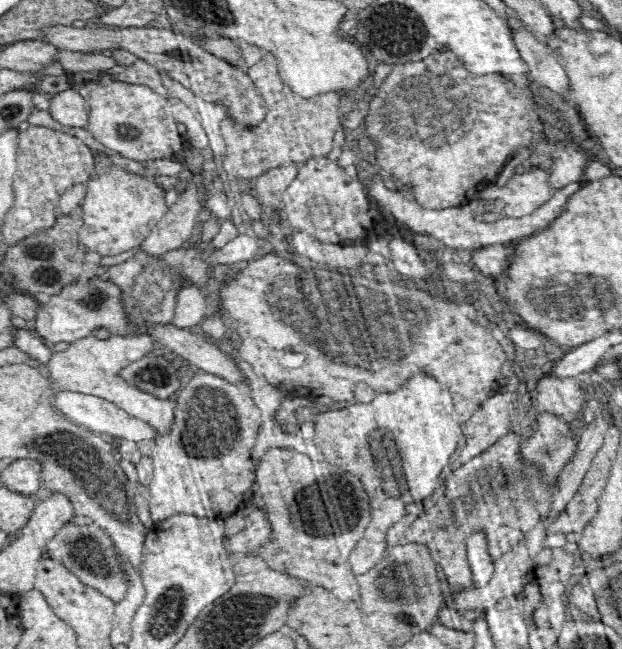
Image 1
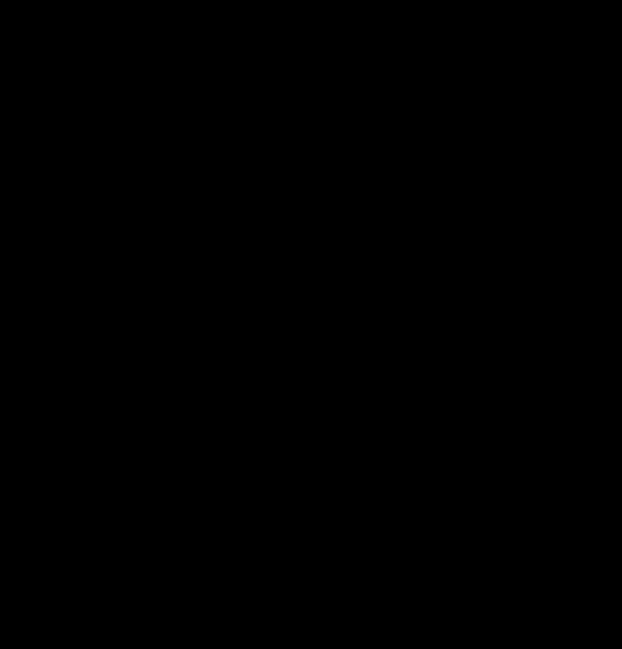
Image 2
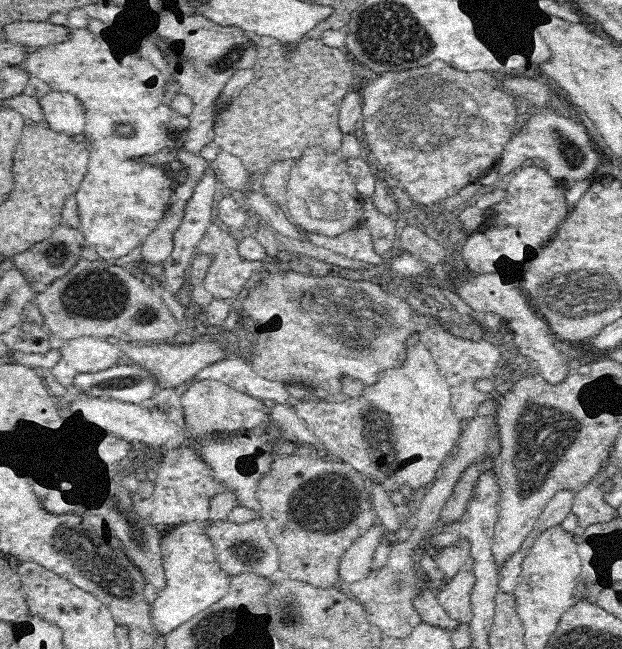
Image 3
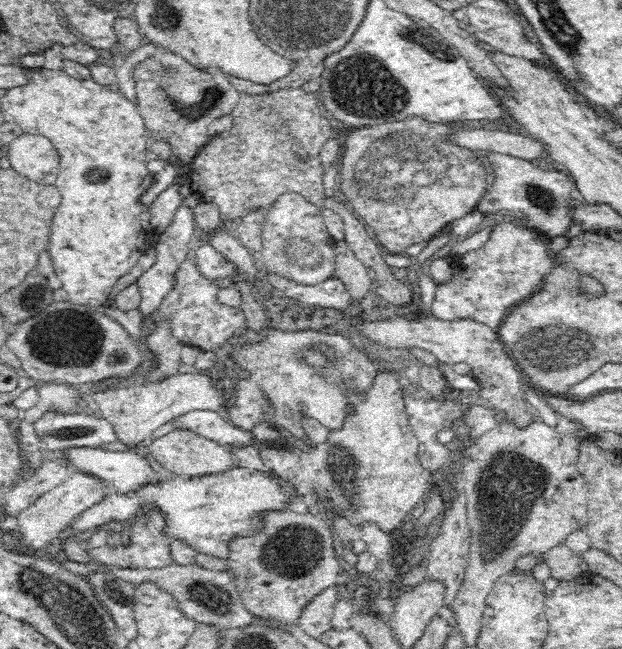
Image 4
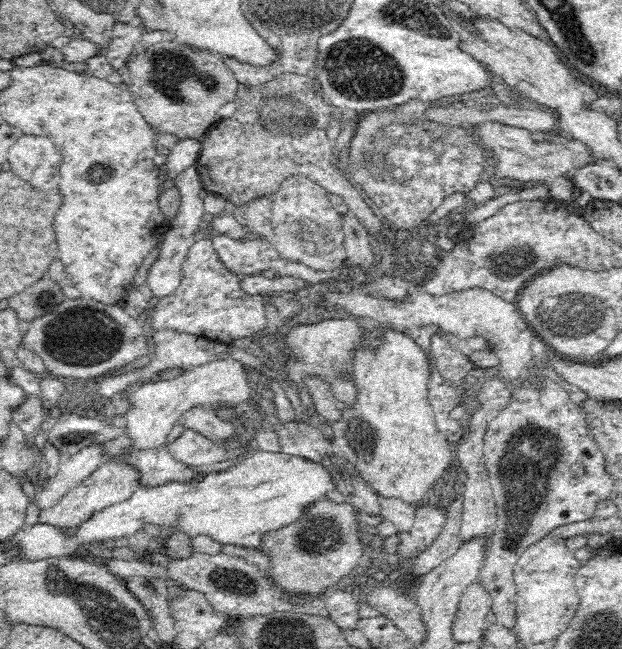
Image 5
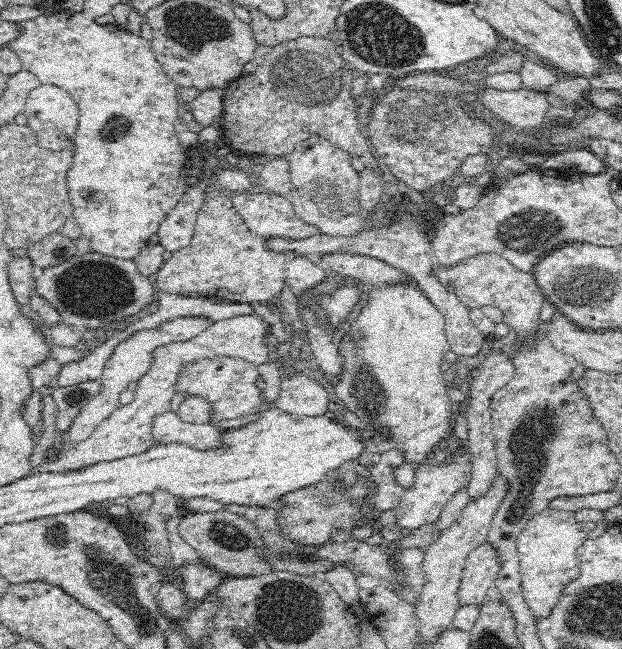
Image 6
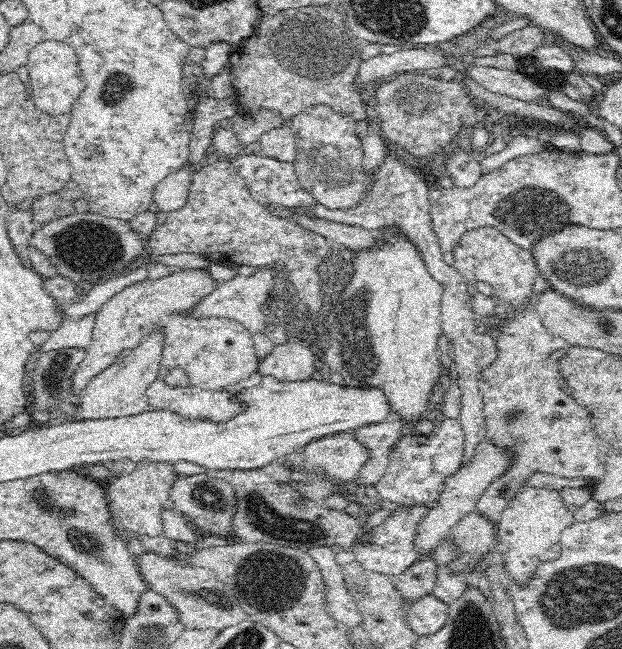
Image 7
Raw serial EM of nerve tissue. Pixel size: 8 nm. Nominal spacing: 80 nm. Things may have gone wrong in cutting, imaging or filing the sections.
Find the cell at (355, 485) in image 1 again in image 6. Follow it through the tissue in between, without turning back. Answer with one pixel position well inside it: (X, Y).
(312, 515)

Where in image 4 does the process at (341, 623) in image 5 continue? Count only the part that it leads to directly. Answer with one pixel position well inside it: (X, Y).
(316, 617)

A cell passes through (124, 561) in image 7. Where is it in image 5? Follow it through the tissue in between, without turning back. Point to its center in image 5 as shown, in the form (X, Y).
(92, 605)

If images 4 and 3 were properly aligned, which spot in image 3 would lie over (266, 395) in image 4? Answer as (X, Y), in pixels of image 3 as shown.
(295, 345)

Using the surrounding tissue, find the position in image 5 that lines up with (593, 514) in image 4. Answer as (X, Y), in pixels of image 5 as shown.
(617, 482)

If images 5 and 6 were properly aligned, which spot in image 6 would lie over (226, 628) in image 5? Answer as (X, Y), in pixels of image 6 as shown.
(227, 588)

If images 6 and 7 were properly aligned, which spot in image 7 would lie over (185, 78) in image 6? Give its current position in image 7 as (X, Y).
(191, 43)

